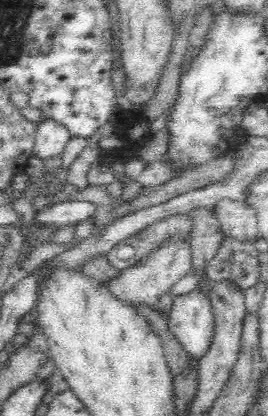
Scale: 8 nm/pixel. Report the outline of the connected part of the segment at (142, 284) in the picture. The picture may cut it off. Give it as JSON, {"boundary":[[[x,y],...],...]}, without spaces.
{"boundary":[[[180,232],[159,243],[148,255],[139,259],[133,266],[120,270],[118,279],[112,279],[108,288],[118,296],[122,303],[131,305],[132,302],[140,302],[148,305],[156,305],[158,299],[167,293],[168,288],[192,268],[192,248],[190,233]]]}

